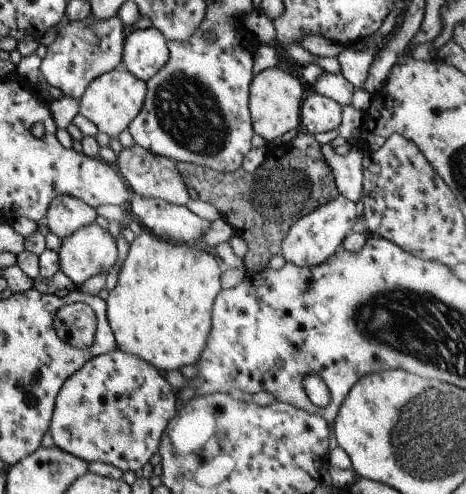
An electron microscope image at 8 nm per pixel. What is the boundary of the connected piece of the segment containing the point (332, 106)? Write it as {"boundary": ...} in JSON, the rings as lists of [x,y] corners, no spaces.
{"boundary":[[[307,91],[300,106],[301,126],[309,132],[327,132],[339,126],[341,106],[332,98]]]}

